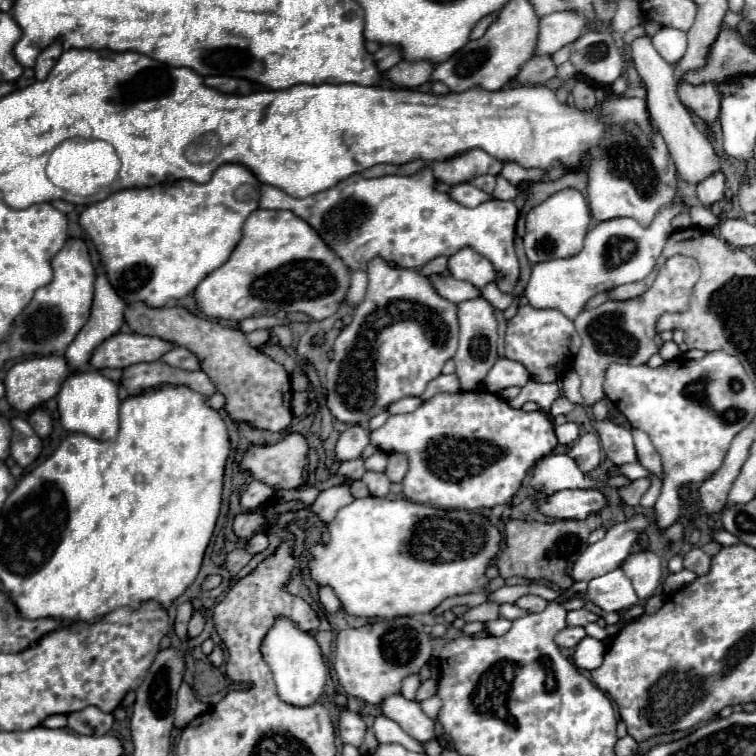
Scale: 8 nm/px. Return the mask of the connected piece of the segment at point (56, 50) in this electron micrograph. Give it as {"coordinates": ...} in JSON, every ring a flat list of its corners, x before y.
{"coordinates":[[54,43,54,45,46,47,36,59,36,67,34,67,36,79,46,79,48,71,56,65,56,59,60,59,60,55,62,55,62,45,60,43]]}

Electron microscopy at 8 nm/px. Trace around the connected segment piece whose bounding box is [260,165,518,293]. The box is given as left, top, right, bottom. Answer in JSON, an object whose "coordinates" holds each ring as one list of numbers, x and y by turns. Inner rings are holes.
{"coordinates":[[428,165,416,175,384,175,376,179,352,175,336,187,304,199,294,199,278,187,262,185,260,207,290,209,296,213,352,271,364,271,364,263,376,255,398,267,420,269,438,255,450,257,470,247,502,271,504,279,498,281,498,287,512,293,518,279,518,259,514,253,518,209,514,201,492,199,470,209,454,201,448,193,438,191,436,185,438,179]]}

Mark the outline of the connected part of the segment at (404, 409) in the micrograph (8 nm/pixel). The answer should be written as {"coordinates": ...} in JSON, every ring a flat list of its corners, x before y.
{"coordinates":[[404,397,404,399,396,401,396,403,392,403,392,405,388,407,388,411,390,411,392,415,396,415,396,413,412,413,412,411,416,411,420,405,422,405,422,399,420,399,420,397]]}

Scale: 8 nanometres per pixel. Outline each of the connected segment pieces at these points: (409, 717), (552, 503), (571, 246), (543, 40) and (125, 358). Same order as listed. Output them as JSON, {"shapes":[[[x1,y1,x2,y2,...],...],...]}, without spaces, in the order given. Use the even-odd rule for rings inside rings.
{"shapes":[[[392,695,382,703,382,711,420,743,436,737,436,725,430,717,424,715,418,701,408,701,402,695]],[[566,489,538,501,538,509,548,517,586,519,606,507,606,495,600,489]],[[564,189,550,195,544,203,530,209,526,215,526,235,524,235,524,249,526,257,532,265,552,259,566,259,574,257,582,251,584,235,590,225,590,207,580,191]],[[552,13,540,19,538,43,534,55,554,55,564,45,576,41,582,33,584,19,578,13]],[[116,333,108,337,90,357,90,365,94,369,110,367,110,369,124,369,134,363,150,363,158,361,166,351,170,351,174,345,158,339,158,337,146,337,136,333]]]}

